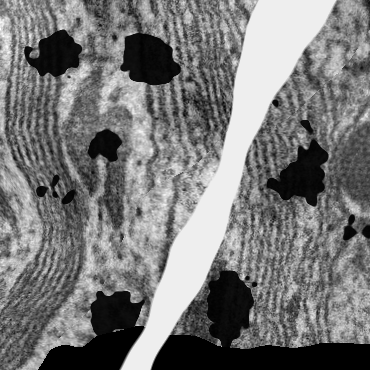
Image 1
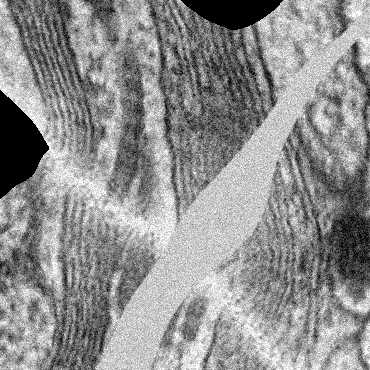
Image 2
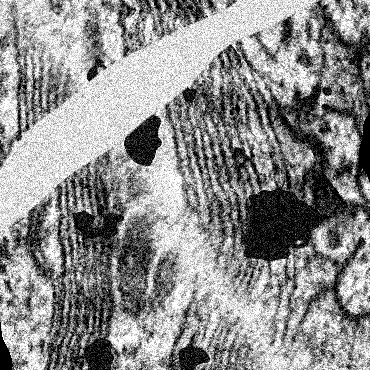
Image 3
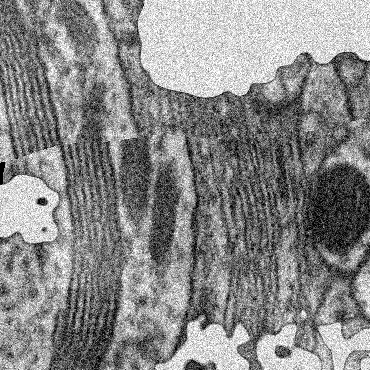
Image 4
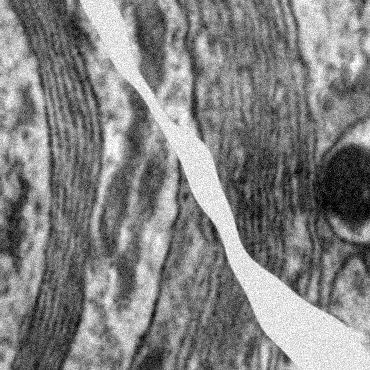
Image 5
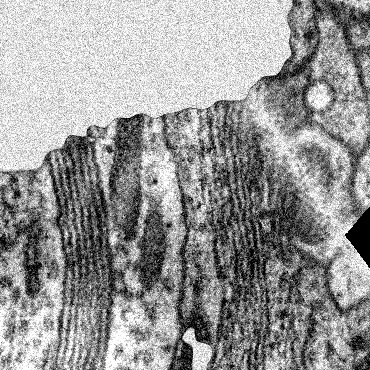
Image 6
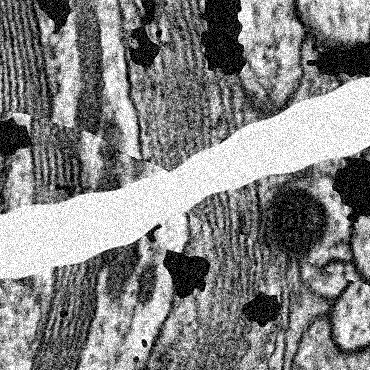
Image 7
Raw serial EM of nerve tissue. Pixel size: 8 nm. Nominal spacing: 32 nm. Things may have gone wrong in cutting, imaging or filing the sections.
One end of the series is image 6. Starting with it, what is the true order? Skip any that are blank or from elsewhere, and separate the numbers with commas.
6, 4, 1, 5, 7, 2, 3

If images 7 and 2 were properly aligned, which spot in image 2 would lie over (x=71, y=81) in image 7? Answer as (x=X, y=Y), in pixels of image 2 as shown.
(x=113, y=123)

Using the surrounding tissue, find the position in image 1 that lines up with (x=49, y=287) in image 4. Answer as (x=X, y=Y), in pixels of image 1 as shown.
(x=22, y=249)

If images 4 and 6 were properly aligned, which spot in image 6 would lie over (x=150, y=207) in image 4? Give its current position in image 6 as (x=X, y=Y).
(x=140, y=237)

